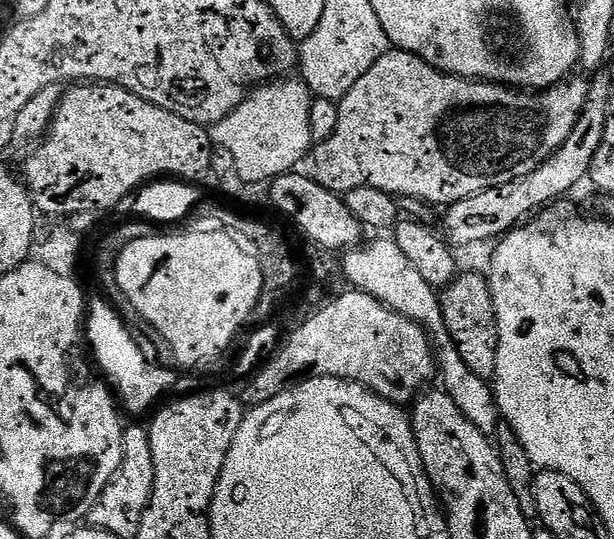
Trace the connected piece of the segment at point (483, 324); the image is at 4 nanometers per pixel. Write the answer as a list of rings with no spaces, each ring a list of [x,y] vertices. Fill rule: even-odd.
[[[464,274],[440,291],[441,311],[463,364],[467,364],[475,376],[489,380],[497,373],[497,309],[493,303],[493,287],[485,274]]]

